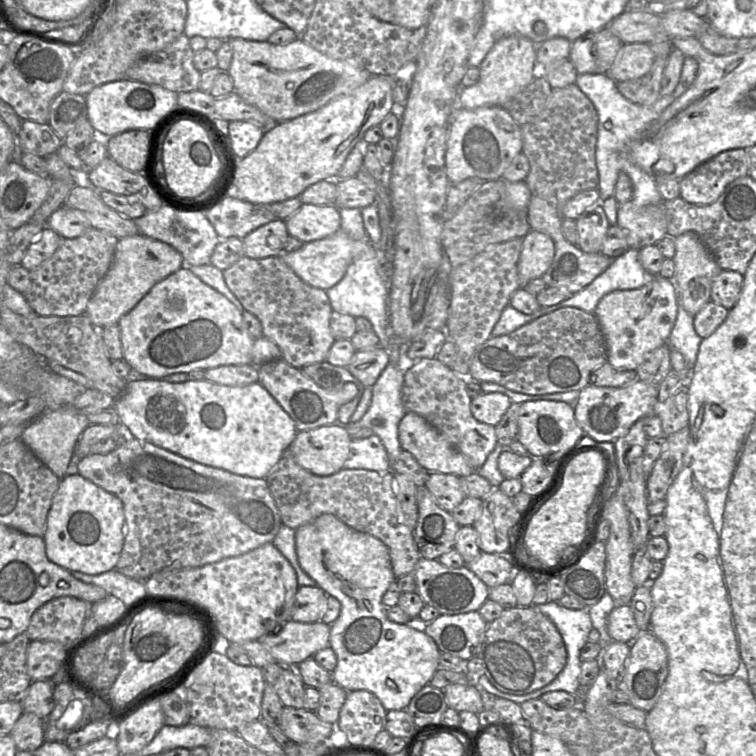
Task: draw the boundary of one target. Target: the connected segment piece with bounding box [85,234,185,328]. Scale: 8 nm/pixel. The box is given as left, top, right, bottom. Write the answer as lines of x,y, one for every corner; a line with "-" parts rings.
141,234
119,239
113,262
89,299
85,315
102,328
118,323
156,283
184,265
182,255
169,244

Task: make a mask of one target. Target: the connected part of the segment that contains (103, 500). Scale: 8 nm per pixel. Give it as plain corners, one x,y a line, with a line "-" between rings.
79,474
61,478
46,521
43,540
47,558
56,565
84,574
113,570
125,538
125,514
121,500

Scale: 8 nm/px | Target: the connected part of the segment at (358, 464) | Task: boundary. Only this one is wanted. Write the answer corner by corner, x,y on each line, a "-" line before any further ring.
373,434
367,438
351,440
350,454
343,468
390,472
391,462
380,438

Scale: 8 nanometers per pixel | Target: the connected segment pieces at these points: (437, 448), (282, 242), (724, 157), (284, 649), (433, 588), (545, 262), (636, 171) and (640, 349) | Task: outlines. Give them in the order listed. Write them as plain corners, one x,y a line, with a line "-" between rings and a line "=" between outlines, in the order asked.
407,412
399,422
398,439
401,448
410,452
428,472
458,477
475,472
464,455
415,412
=
274,219
245,236
244,256
261,259
281,255
289,238
285,220
=
744,148
726,150
701,163
680,179
679,197
695,205
711,204
728,184
747,175
747,151
=
292,619
259,641
269,650
279,664
297,667
329,646
330,625
296,622
=
420,558
413,572
416,580
416,592
424,605
434,607
440,615
478,611
484,602
489,599
490,588
466,565
459,568
450,568
442,565
437,559
=
530,230
522,240
518,261
520,287
536,278
541,278
550,267
555,254
552,238
536,230
=
609,73
579,74
575,83
593,103
598,115
595,156
600,201
614,196
618,175
620,172
625,172
632,181
631,200
636,206
656,205
663,202
664,200
657,189
656,180
630,160
629,146
633,141
639,139
641,133
658,119
668,105
673,102
672,93
660,97
651,105
639,105
630,102
618,91
617,82
=
660,276
641,288
604,295
594,315
606,342
607,362
617,371
636,371
649,353
668,343
677,312
677,287
673,280

